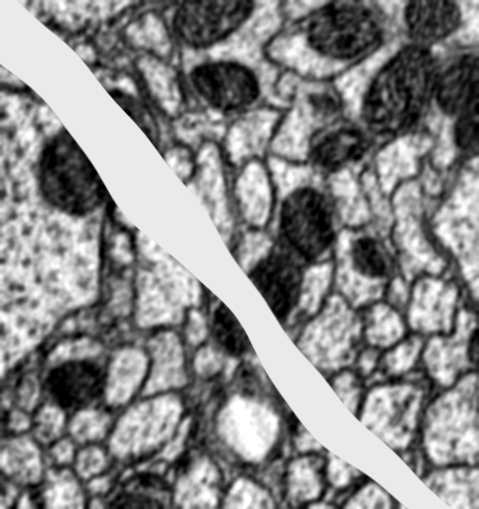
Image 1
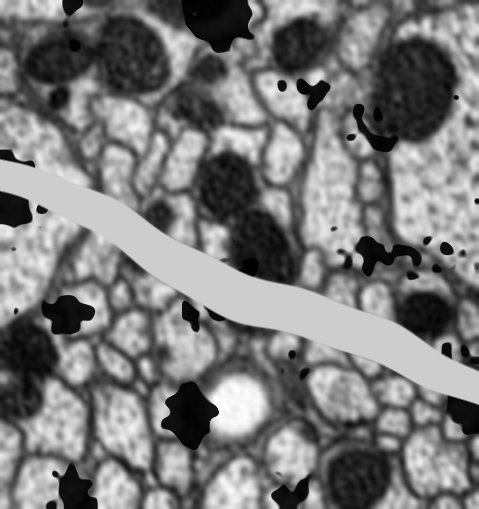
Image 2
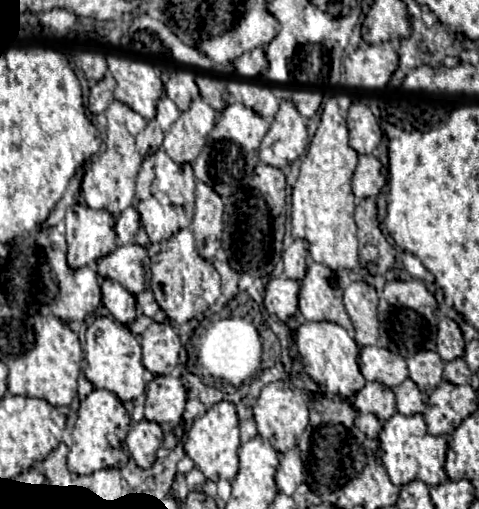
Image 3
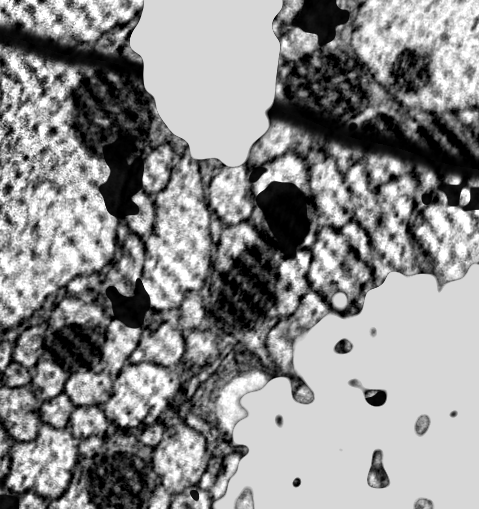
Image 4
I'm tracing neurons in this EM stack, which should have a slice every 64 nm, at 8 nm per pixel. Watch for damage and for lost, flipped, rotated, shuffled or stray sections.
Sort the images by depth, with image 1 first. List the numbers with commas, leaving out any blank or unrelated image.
1, 2, 4, 3

